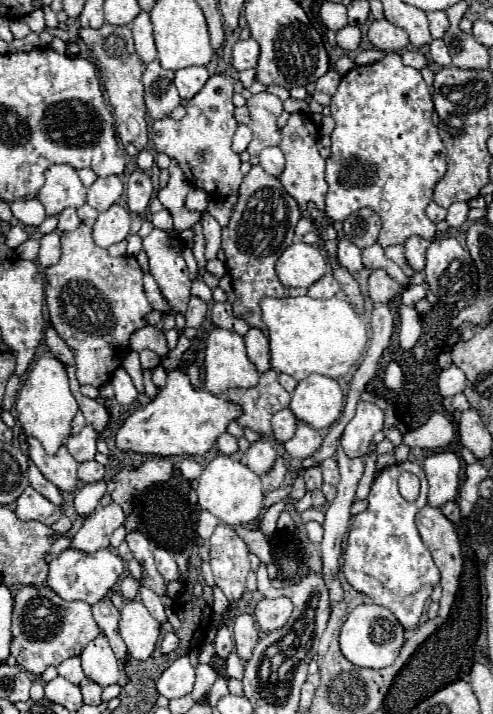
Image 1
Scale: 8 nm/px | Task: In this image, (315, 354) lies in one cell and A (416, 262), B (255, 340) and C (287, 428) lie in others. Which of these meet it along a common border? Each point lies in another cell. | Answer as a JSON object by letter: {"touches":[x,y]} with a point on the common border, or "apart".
{"A":"apart","B":{"touches":[269,352]},"C":"apart"}

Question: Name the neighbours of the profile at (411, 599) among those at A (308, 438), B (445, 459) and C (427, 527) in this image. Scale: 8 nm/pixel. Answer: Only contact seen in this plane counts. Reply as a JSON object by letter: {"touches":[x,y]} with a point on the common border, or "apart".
{"A":"apart","B":{"touches":[426,482]},"C":{"touches":[426,545]}}

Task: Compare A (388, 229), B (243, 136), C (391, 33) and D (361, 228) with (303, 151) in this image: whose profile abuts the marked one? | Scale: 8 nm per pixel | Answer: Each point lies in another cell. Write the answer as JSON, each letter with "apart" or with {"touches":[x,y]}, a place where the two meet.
{"A":{"touches":[326,184]},"B":"apart","C":"apart","D":"apart"}

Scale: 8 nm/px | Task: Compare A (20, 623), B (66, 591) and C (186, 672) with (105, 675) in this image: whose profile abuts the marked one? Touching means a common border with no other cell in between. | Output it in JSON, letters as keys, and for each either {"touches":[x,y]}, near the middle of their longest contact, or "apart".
{"A":{"touches":[87,644]},"B":"apart","C":"apart"}

